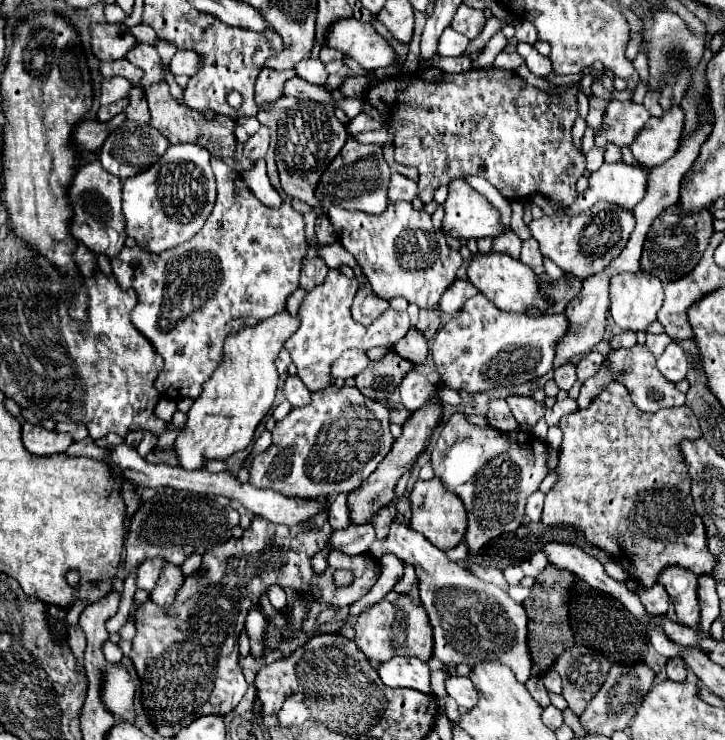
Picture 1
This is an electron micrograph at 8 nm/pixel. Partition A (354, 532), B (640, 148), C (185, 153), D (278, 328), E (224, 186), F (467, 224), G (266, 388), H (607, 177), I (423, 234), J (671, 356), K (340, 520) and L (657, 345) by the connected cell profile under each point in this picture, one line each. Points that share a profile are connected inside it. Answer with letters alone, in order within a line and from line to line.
A
B
C
D G
E
F
H
I
J
K
L

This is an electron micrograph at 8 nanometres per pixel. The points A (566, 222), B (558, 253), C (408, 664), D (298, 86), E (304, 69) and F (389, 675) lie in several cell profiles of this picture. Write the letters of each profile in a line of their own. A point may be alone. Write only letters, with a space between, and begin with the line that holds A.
A B
C F
D
E

